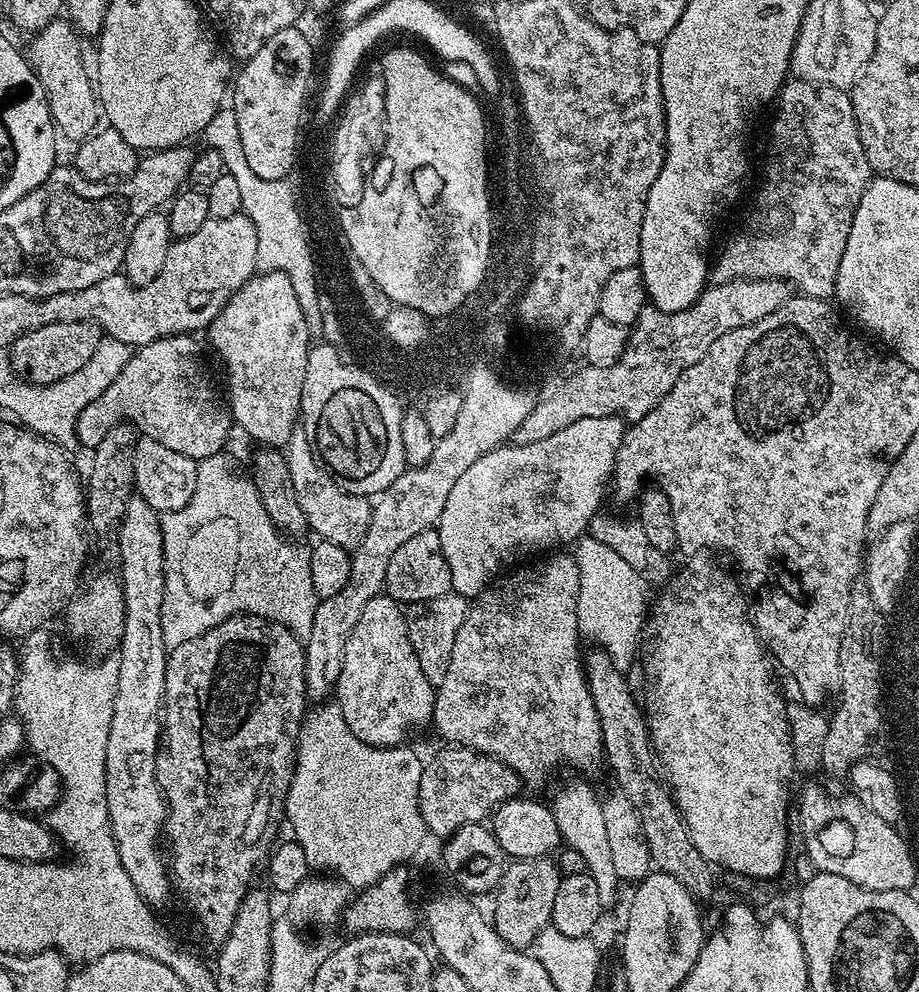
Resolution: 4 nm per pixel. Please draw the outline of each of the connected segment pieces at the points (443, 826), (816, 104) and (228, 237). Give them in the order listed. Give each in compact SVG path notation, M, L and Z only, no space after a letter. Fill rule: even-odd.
M446 746L432 760L428 760L423 768L419 782L419 810L426 822L429 833L440 840L452 836L462 826L487 821L509 799L515 799L522 789L522 781L516 771L510 770L501 760L492 756L475 753L472 749L459 746Z
M795 82L787 87L787 90L779 97L778 105L780 109L776 112L776 117L772 120L772 136L776 141L772 144L772 157L768 160L768 169L764 172L764 197L760 200L760 205L752 212L753 224L745 226L741 232L736 232L724 244L724 253L714 260L714 276L718 281L727 282L730 280L772 280L792 283L794 287L801 288L805 297L814 300L827 301L828 296L836 292L836 279L839 281L842 276L844 266L844 255L848 239L852 233L852 223L856 217L856 208L860 205L862 194L868 189L874 173L871 164L866 158L866 150L862 146L860 137L860 127L856 124L856 115L852 105L851 95L843 88L826 88L809 84L807 82Z
M237 212L231 216L215 217L204 228L172 243L165 249L163 266L147 285L122 283L121 277L114 275L80 291L56 293L46 299L60 300L64 308L60 308L60 312L52 312L52 316L62 323L98 322L116 341L128 344L131 348L149 347L168 336L172 338L179 334L194 334L196 330L205 331L221 315L233 294L248 284L259 269L260 248L256 227L249 215Z

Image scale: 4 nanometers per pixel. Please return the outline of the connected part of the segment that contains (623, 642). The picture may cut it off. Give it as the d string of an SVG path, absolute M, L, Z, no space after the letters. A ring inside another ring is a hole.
M593 539L589 552L579 553L580 591L586 597L586 624L592 627L601 649L618 666L625 666L636 656L644 623L648 620L648 592L650 585L642 574L634 570L625 558L610 546Z

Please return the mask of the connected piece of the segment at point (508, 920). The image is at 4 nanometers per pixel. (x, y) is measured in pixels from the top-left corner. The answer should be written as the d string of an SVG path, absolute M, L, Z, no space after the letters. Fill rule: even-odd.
M547 856L513 859L505 867L504 877L500 879L498 891L495 893L496 933L512 948L531 949L538 936L552 923L554 900L558 898L561 881L562 873L555 859Z

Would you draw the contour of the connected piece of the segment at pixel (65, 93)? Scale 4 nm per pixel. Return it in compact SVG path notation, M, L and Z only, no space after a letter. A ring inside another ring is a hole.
M49 26L37 31L32 45L26 48L26 55L36 71L36 76L44 85L55 104L54 119L61 129L73 132L79 138L88 138L97 131L96 123L102 120L102 104L98 99L98 88L94 76L88 73L88 64L84 61L84 44L81 33L68 28ZM92 80L93 84L92 85ZM96 87L96 88L95 88Z

